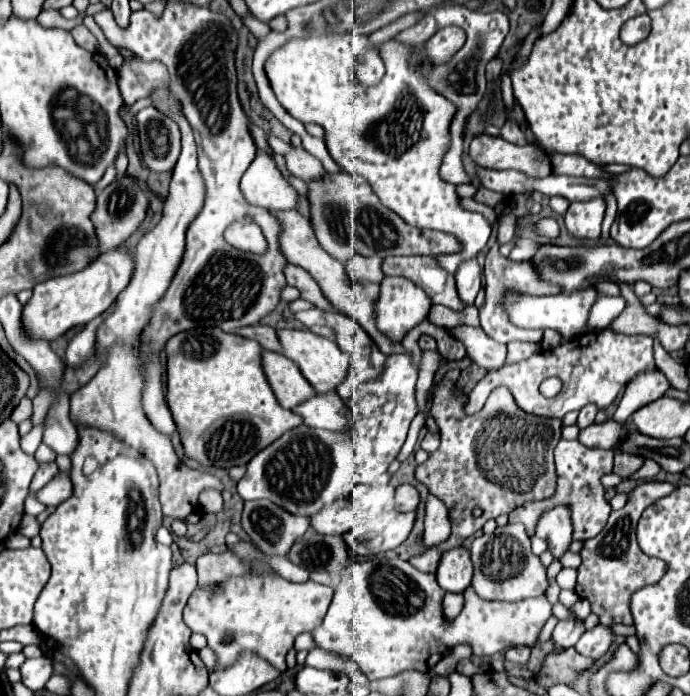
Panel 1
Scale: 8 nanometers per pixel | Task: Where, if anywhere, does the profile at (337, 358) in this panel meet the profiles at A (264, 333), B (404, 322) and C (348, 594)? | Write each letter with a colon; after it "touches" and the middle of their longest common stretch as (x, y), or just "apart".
A: touches (280, 341)
B: apart
C: apart

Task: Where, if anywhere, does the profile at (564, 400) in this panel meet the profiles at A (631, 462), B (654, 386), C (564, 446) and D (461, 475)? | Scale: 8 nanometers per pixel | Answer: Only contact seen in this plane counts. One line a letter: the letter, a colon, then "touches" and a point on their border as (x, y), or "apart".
A: apart
B: touches (641, 373)
C: apart
D: touches (514, 403)

